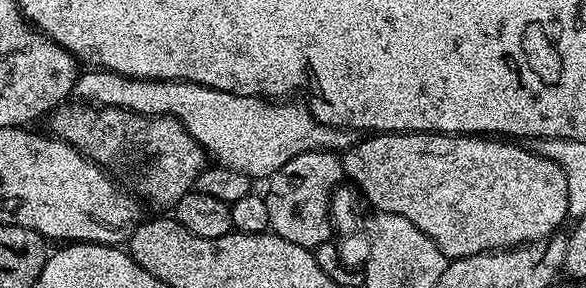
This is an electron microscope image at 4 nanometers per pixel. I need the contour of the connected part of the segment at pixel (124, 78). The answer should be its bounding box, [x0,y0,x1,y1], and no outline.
[74,69,357,181]

